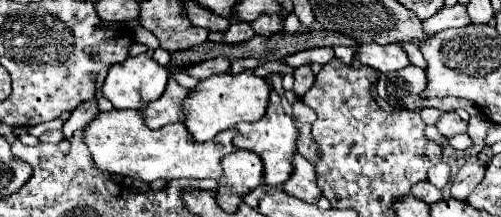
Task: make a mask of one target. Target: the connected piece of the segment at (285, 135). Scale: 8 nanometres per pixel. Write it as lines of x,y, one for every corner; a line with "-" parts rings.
274,87
270,91
270,105
266,107
266,115
256,123
238,123
238,125
234,125
234,129
238,133
238,137
234,139
234,145
238,149
248,149
262,159
262,163
264,163
264,183
278,185
278,187
284,185
286,179
292,173
292,155
296,153
298,127
296,127
294,119
284,113
280,97
274,91

